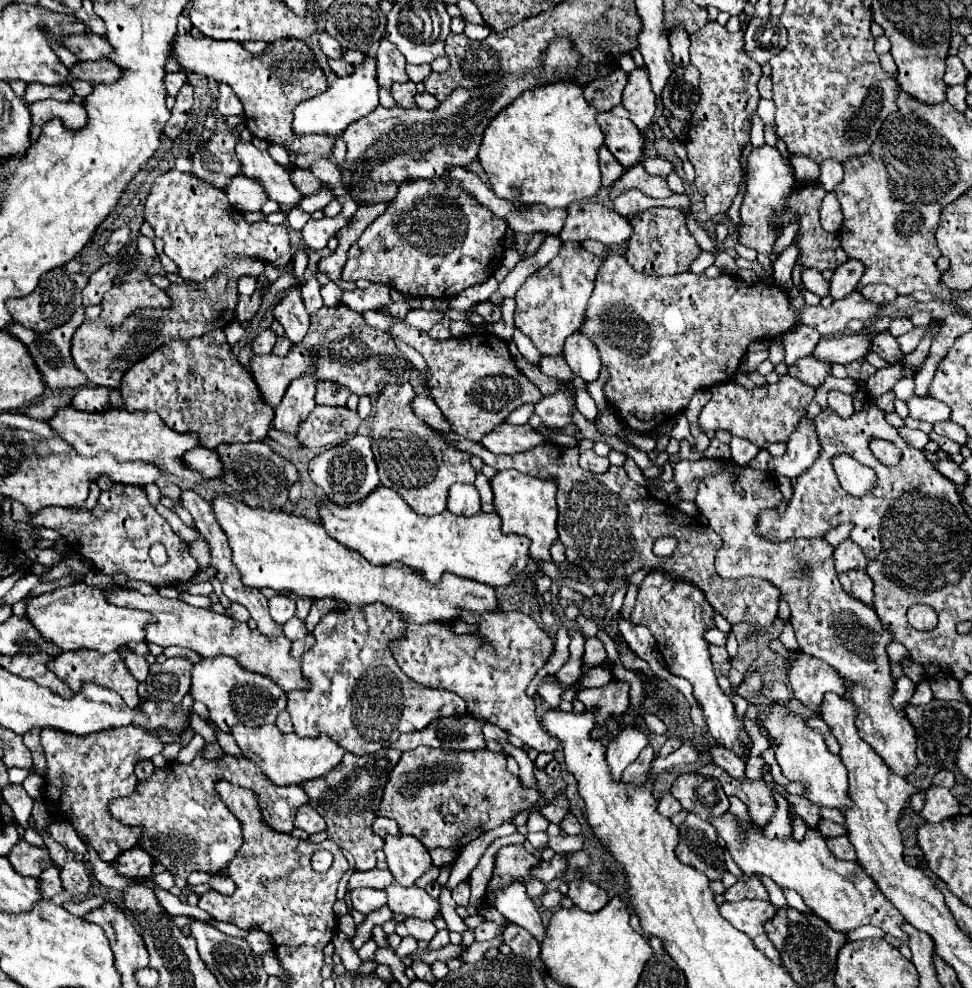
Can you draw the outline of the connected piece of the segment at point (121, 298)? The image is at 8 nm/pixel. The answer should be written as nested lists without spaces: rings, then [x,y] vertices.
[[[131,269],[123,279],[121,287],[111,287],[101,303],[99,319],[105,319],[111,327],[121,327],[125,317],[137,309],[169,309],[171,299],[165,289],[151,283],[151,277],[139,269]]]

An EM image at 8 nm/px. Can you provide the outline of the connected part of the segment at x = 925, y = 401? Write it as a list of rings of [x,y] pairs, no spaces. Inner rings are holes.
[[[911,397],[907,401],[907,405],[909,405],[909,415],[913,419],[923,419],[927,423],[947,421],[949,413],[951,413],[951,409],[945,403],[933,399],[933,397]]]

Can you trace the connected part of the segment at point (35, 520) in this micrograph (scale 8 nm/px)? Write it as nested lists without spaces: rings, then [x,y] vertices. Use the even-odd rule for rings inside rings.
[[[115,483],[111,489],[101,491],[99,501],[93,509],[65,509],[65,507],[43,507],[37,515],[29,515],[31,527],[47,527],[63,535],[73,553],[79,551],[85,559],[93,561],[93,567],[105,575],[127,573],[129,579],[145,581],[153,587],[177,585],[189,581],[199,565],[191,557],[187,543],[183,543],[169,527],[169,523],[149,505],[147,495],[141,487]],[[153,543],[163,543],[169,561],[163,567],[155,567],[149,559],[149,547]]]

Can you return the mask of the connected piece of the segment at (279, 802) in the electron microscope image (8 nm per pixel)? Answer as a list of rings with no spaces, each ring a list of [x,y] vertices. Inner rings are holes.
[[[201,749],[187,765],[169,761],[167,767],[159,767],[149,779],[139,781],[131,797],[113,799],[109,803],[113,819],[143,829],[139,847],[145,847],[155,861],[163,863],[163,867],[173,873],[177,887],[183,887],[193,871],[223,871],[243,843],[241,821],[225,809],[223,799],[215,791],[215,783],[219,779],[251,789],[257,795],[263,823],[269,823],[273,831],[291,833],[297,807],[307,803],[307,795],[299,785],[279,787],[269,783],[259,767],[243,755],[221,753],[217,759],[207,759],[205,749]]]

